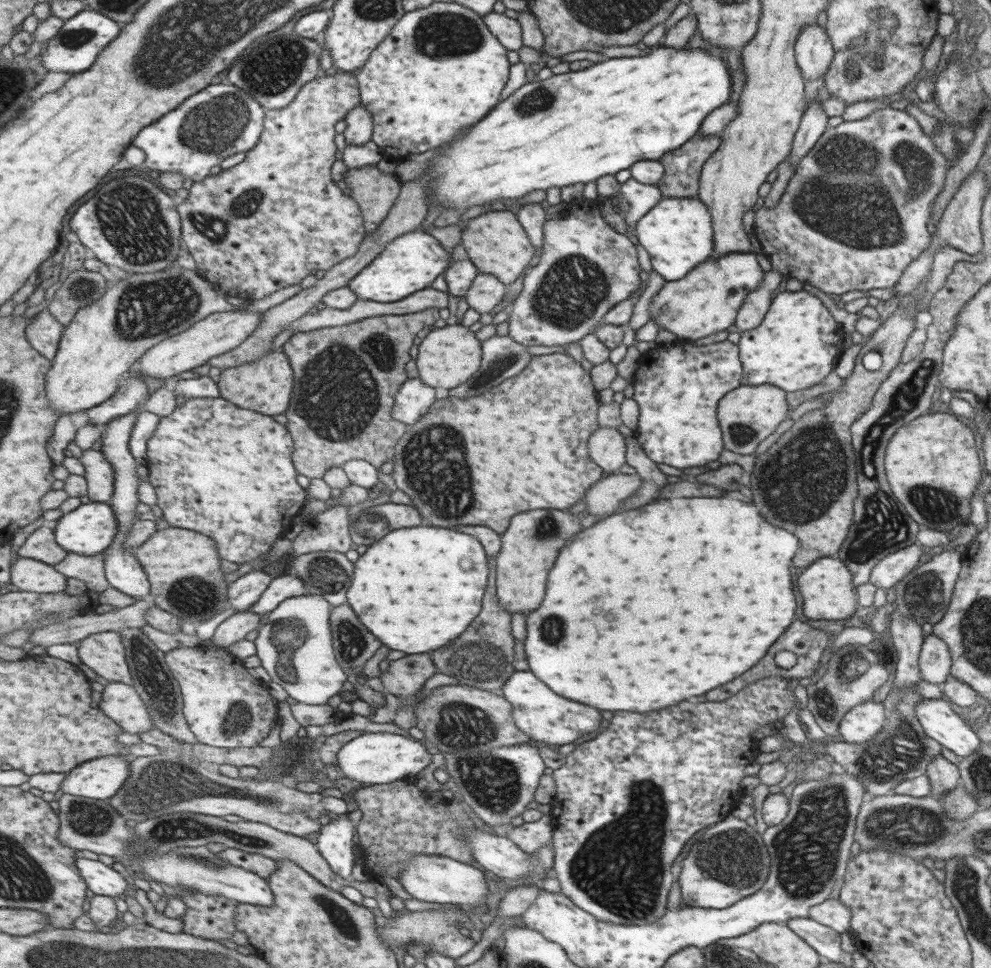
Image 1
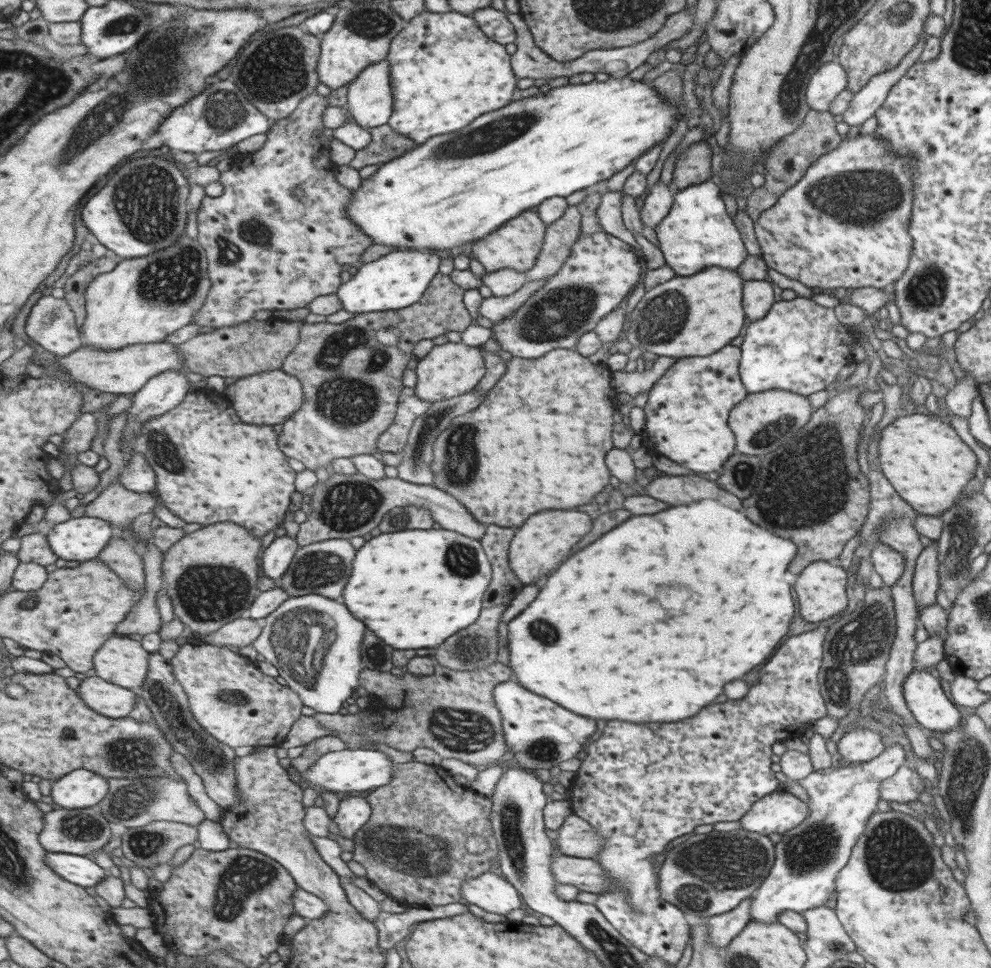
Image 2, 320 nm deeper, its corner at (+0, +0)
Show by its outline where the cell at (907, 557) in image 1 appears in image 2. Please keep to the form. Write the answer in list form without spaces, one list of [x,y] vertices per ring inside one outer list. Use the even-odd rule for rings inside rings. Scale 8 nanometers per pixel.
[[[881,543],[873,545],[869,560],[872,570],[880,577],[885,587],[891,588],[904,573],[905,558],[889,545]]]

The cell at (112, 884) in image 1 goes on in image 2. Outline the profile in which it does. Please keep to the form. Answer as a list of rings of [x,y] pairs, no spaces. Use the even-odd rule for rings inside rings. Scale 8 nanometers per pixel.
[[[48,853],[47,863],[59,876],[85,888],[96,887],[109,875],[107,869],[85,856]]]

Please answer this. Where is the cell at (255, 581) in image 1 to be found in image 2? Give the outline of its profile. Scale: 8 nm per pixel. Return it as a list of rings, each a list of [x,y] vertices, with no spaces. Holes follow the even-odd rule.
[[[284,535],[275,538],[265,549],[265,560],[262,561],[263,575],[279,581],[291,567],[293,558],[299,549],[296,537]]]

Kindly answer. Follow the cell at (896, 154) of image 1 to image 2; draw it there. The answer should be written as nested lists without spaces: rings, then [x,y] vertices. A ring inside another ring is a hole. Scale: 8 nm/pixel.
[[[860,135],[853,139],[842,137],[837,148],[823,153],[813,164],[807,168],[805,174],[793,185],[790,186],[778,199],[775,204],[761,212],[759,219],[753,221],[754,236],[760,246],[760,255],[769,268],[783,274],[787,278],[798,280],[809,288],[825,288],[831,292],[838,289],[860,289],[865,287],[871,288],[890,288],[892,282],[901,276],[906,269],[909,255],[911,254],[912,240],[909,237],[909,221],[912,203],[912,182],[911,170],[912,160],[906,156],[896,156],[894,152],[888,150],[888,144],[878,136]]]

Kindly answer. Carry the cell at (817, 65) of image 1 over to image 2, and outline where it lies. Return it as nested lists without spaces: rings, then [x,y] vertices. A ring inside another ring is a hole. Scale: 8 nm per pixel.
[[[832,60],[822,64],[809,77],[807,85],[807,103],[810,110],[825,112],[837,94],[840,94],[848,82],[843,64]]]

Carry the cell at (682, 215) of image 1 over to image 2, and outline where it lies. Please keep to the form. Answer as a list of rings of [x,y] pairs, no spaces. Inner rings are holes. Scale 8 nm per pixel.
[[[712,178],[680,191],[675,190],[672,197],[673,204],[669,212],[657,227],[653,227],[665,264],[673,268],[677,277],[695,275],[695,272],[701,272],[701,268],[707,266],[719,266],[727,270],[737,268],[747,256],[747,251],[737,228],[725,212],[723,200],[719,198],[719,188],[713,184]]]

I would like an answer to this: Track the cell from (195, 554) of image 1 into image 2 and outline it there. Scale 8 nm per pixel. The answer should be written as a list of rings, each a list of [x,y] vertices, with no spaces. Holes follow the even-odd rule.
[[[225,522],[202,527],[185,535],[164,553],[162,568],[164,580],[168,584],[168,593],[172,598],[177,618],[188,631],[197,636],[210,635],[222,626],[247,616],[255,599],[262,593],[258,587],[258,580],[263,575],[262,561],[265,560],[265,549],[265,540],[261,540],[261,537],[251,534],[239,524]]]

